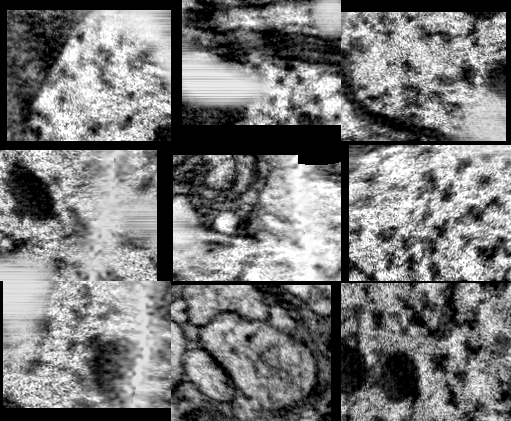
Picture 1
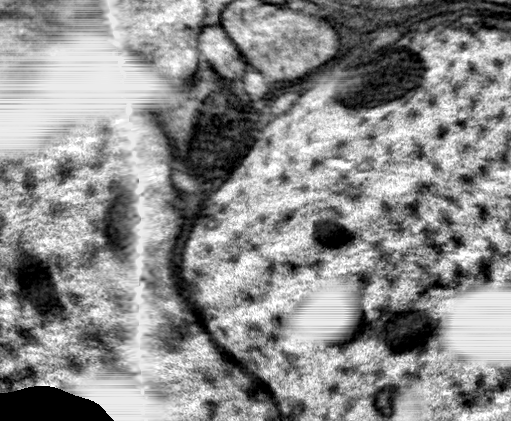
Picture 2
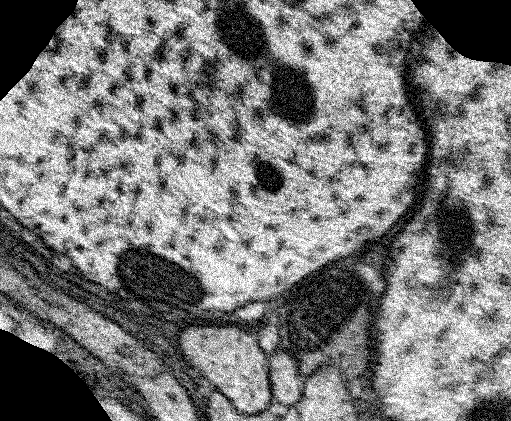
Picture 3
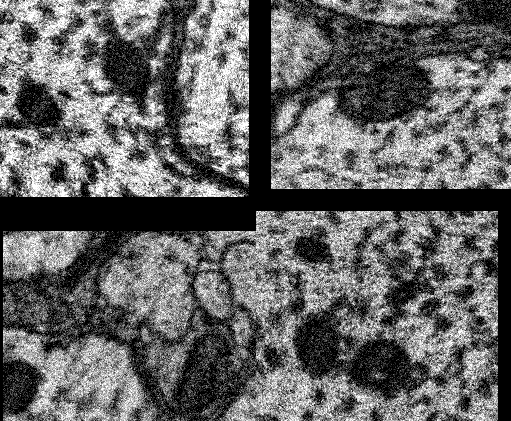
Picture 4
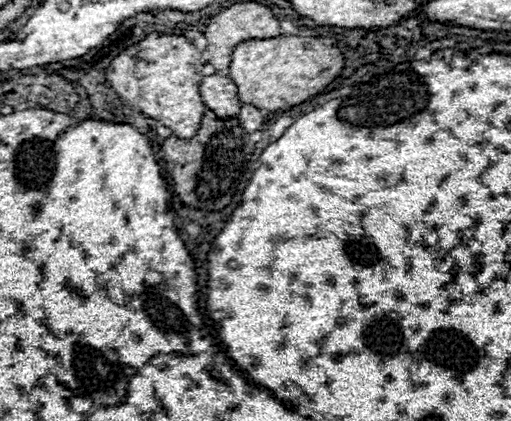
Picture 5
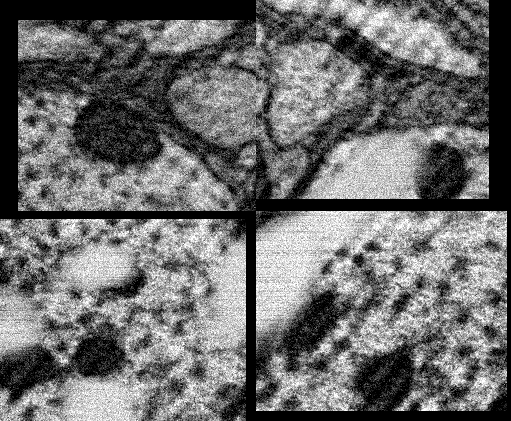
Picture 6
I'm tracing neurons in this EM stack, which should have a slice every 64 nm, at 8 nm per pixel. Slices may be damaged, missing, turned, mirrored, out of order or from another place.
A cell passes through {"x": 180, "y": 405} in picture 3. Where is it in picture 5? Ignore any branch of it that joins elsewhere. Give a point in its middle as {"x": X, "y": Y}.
{"x": 65, "y": 27}

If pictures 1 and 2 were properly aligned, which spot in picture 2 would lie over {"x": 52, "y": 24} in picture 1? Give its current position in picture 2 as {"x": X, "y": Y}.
{"x": 239, "y": 126}

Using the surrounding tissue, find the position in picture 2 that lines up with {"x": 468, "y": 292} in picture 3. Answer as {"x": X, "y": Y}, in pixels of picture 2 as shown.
{"x": 95, "y": 185}

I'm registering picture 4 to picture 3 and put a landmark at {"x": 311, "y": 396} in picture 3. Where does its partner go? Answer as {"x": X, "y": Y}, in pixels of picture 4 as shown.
{"x": 183, "y": 294}

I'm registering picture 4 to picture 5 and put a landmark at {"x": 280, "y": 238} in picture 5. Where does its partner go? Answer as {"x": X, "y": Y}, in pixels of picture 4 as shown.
{"x": 244, "y": 11}

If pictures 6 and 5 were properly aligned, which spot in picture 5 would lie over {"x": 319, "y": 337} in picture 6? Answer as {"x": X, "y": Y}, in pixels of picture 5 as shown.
{"x": 158, "y": 328}

